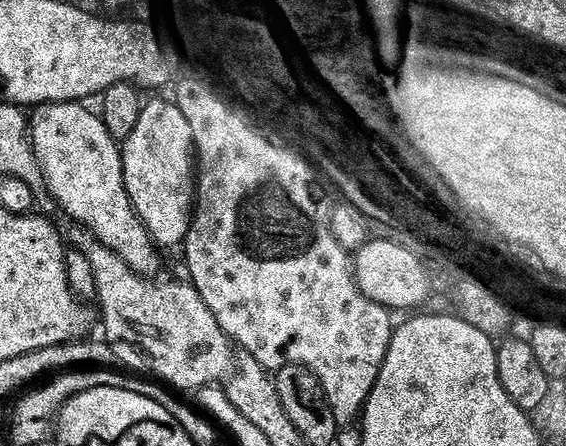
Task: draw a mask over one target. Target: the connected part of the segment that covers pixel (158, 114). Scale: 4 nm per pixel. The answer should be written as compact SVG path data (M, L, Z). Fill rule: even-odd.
M149 100L121 149L124 185L140 221L159 248L181 248L196 210L196 152L188 117L180 113L177 102Z

